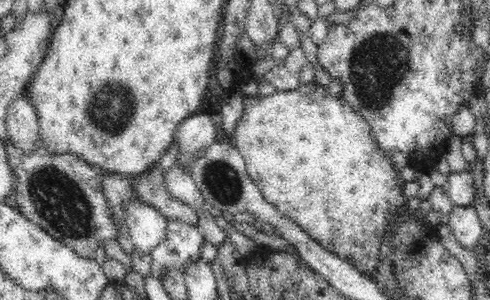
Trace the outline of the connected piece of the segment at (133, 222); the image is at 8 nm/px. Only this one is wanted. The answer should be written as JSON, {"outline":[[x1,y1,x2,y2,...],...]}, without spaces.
{"outline":[[136,196,122,205,136,250,150,253,164,240,168,219,154,206,138,201]]}

